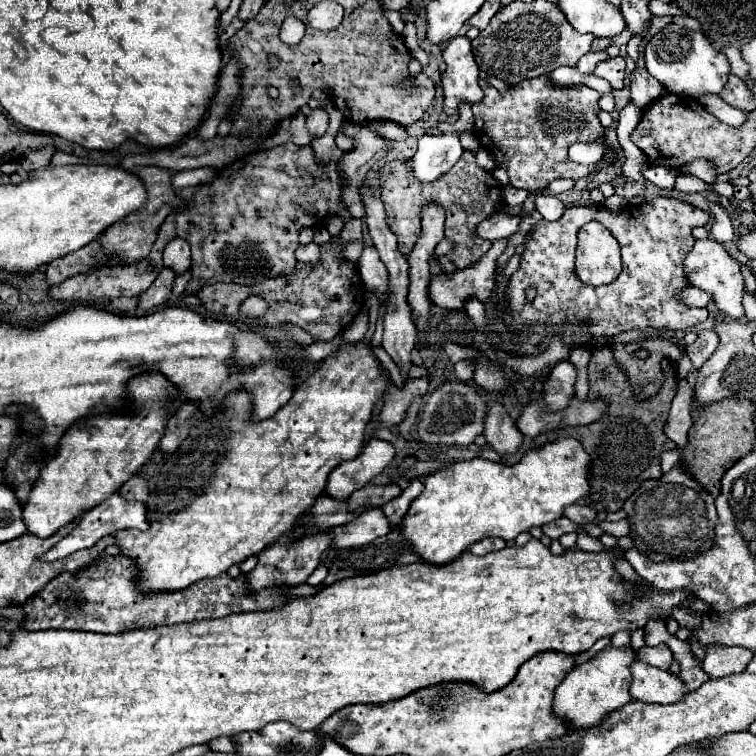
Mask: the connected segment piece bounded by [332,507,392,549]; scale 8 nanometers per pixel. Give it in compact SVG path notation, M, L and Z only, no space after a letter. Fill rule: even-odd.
M374 507L360 513L354 521L334 527L334 529L336 529L336 541L332 545L340 549L348 549L348 547L368 545L370 541L382 535L388 535L392 527L390 527L388 517L382 513L382 509Z

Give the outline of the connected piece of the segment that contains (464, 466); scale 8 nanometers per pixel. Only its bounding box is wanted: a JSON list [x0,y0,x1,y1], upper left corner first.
[402,439,592,563]

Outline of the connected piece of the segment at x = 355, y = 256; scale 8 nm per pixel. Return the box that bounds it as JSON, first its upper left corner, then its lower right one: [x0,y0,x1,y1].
[344,240,363,265]

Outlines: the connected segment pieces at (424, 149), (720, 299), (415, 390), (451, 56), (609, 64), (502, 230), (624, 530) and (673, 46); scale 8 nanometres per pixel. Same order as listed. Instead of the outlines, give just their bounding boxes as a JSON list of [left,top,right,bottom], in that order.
[[410,133,462,181],[682,239,744,319],[380,377,428,429],[442,37,484,115],[594,57,624,89],[476,199,534,241],[598,519,630,537],[646,23,730,95]]

